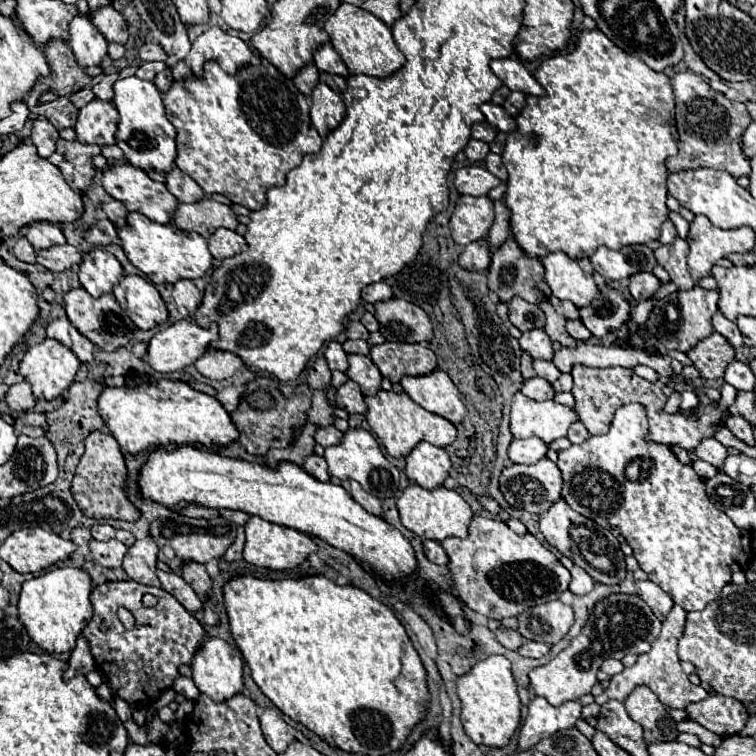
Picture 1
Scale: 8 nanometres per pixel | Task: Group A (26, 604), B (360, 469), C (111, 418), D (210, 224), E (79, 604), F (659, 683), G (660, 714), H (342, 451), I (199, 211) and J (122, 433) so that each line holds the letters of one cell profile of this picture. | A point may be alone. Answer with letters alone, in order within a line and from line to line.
A E
B H
C J
D I
F
G

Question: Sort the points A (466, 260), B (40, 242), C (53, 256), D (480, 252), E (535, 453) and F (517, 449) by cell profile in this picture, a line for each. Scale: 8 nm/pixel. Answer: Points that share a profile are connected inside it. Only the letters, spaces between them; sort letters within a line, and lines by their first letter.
A D
B
C
E F

